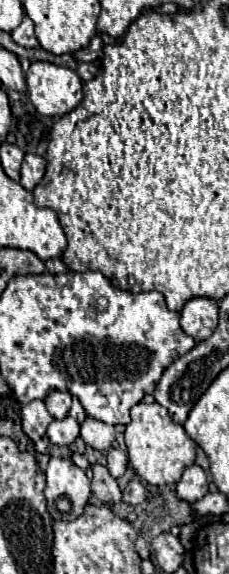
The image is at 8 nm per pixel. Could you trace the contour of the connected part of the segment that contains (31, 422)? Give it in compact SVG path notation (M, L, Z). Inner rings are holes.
M31 401L31 403L23 405L21 419L23 419L23 431L29 435L31 441L45 437L47 425L53 421L53 417L49 415L43 401Z

